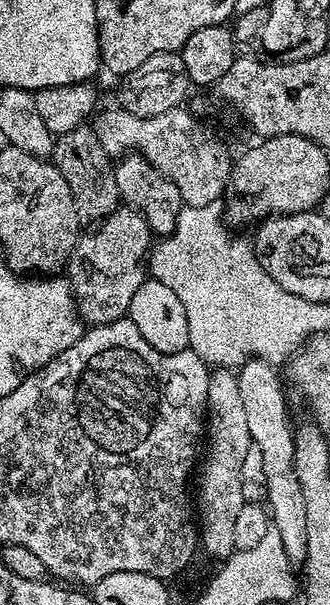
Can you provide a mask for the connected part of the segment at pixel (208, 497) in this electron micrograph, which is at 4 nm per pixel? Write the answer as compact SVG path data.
M218 367L211 372L208 379L206 412L210 446L207 449L205 446L204 460L196 477L196 524L200 530L201 548L206 548L212 556L218 557L217 559L225 559L235 550L236 515L240 512L240 507L247 504L244 491L240 491L240 471L244 467L245 457L248 456L248 447L252 444L248 435L248 418L240 396L238 374L233 368Z

